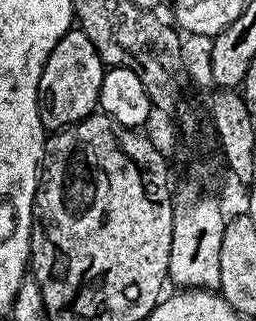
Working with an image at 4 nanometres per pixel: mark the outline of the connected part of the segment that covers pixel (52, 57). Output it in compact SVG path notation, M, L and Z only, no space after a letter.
M65 32L63 38L59 38L55 50L51 50L39 78L37 100L49 100L51 104L51 108L41 110L42 126L47 130L64 130L94 115L101 98L101 83L106 71L106 65L101 63L91 38L87 38L85 32Z

